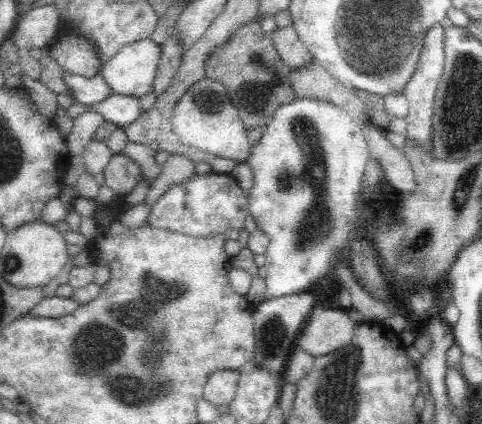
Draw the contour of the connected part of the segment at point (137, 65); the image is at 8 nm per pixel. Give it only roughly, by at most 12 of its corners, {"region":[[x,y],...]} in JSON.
{"region":[[123,46],[101,71],[113,94],[152,91],[162,49]]}

